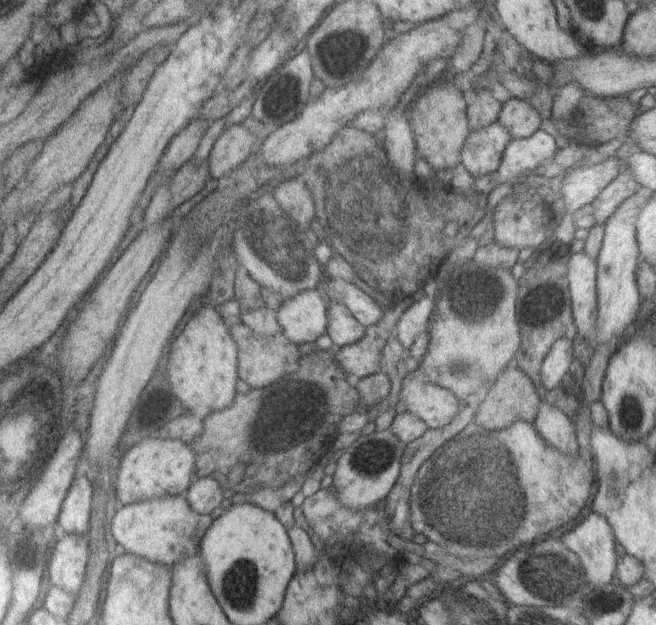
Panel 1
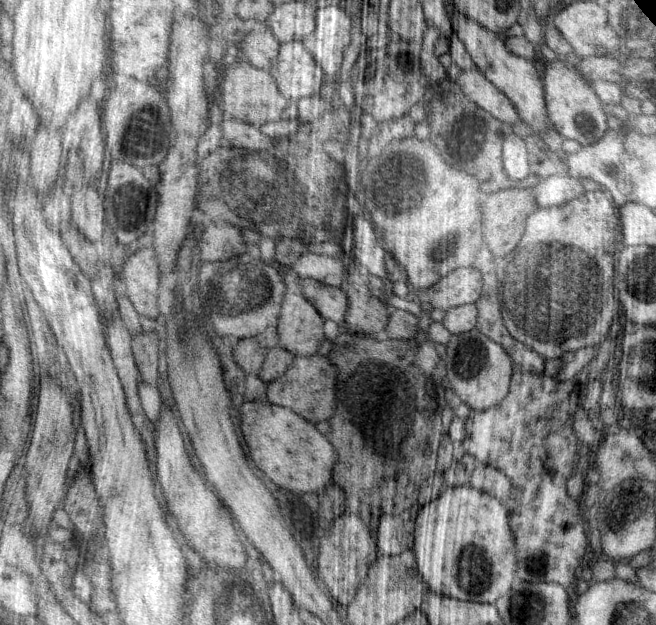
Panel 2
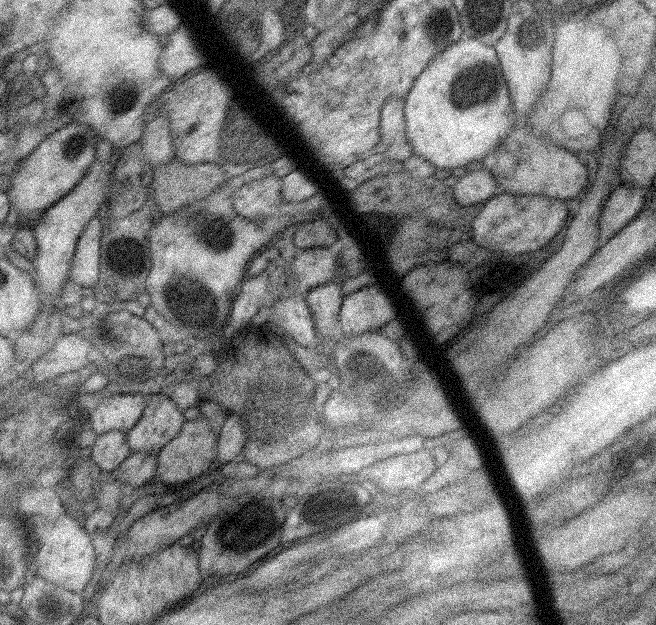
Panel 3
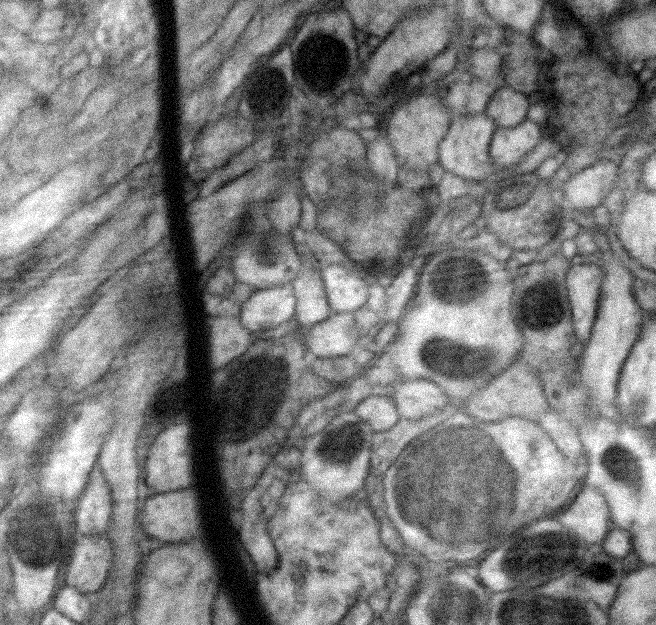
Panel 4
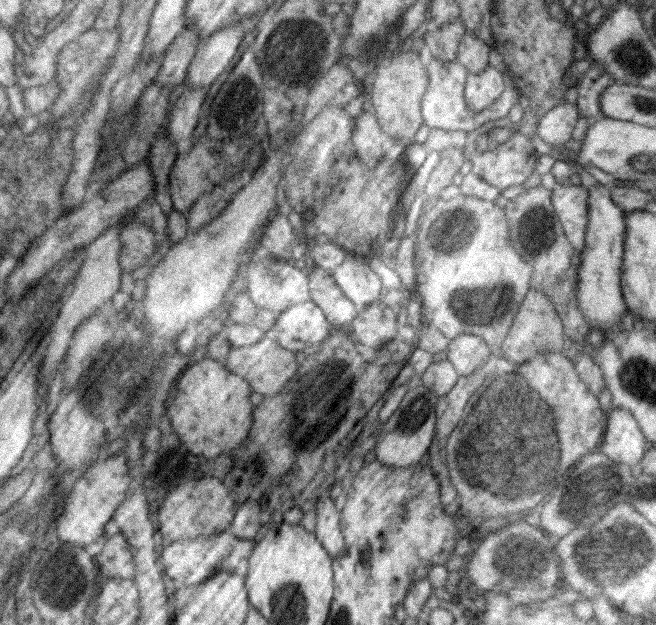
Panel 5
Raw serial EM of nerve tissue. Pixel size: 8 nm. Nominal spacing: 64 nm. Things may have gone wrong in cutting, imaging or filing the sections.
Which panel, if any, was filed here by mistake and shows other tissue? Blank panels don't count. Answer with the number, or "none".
none

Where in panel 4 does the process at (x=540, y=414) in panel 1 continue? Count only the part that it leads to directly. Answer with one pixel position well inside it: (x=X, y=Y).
(x=567, y=439)

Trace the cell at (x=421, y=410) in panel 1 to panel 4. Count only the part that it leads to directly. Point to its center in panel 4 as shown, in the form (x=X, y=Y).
(x=417, y=399)

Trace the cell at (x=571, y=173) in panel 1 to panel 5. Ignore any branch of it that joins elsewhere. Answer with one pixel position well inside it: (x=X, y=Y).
(x=556, y=126)

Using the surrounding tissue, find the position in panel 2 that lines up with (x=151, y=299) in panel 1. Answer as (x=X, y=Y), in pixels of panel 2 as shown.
(x=206, y=451)

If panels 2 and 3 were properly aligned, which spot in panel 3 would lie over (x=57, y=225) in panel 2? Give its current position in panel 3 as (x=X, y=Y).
(x=379, y=558)

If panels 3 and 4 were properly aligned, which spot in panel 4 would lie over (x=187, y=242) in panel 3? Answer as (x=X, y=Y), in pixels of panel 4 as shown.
(x=473, y=342)

